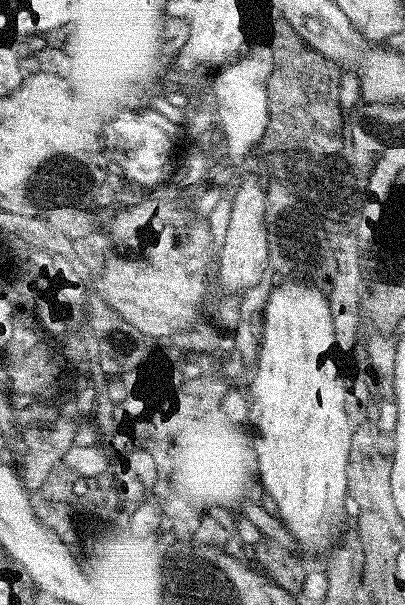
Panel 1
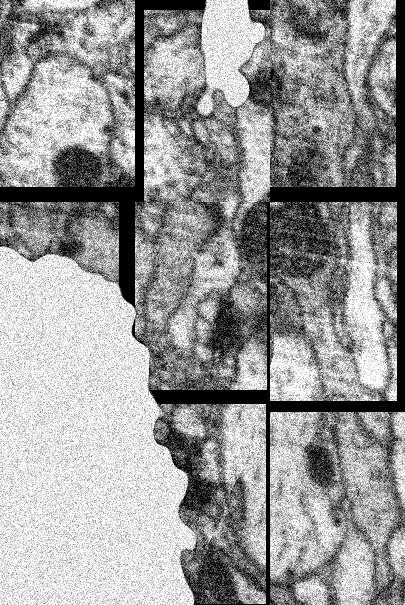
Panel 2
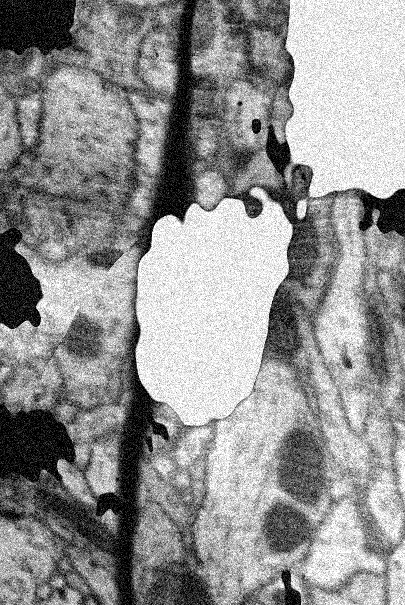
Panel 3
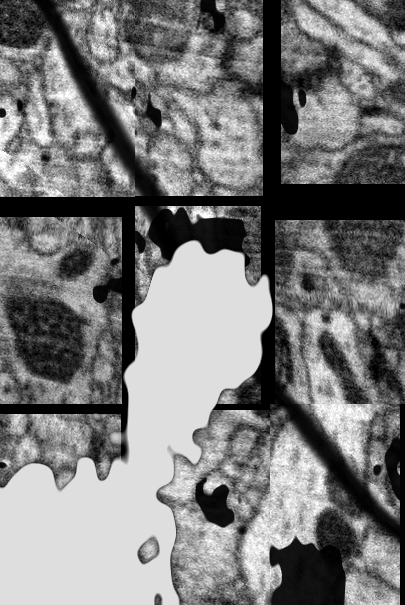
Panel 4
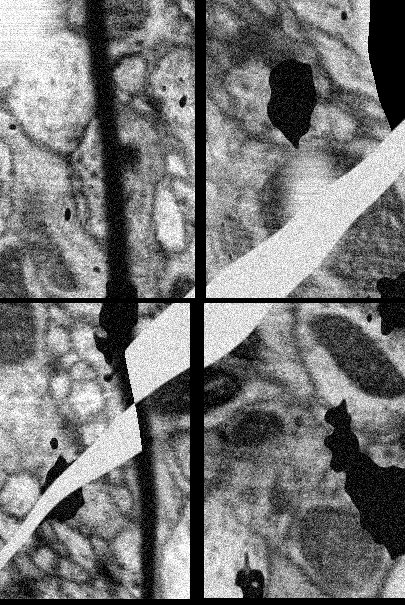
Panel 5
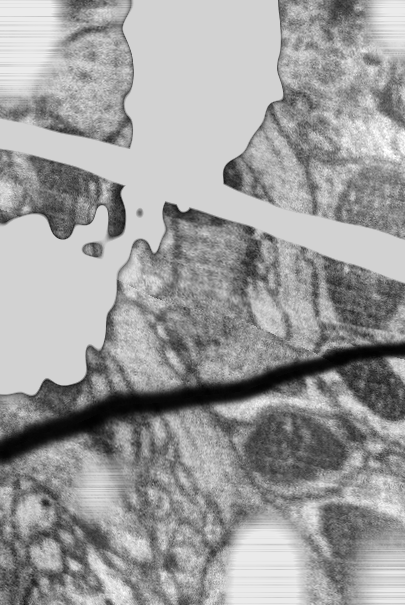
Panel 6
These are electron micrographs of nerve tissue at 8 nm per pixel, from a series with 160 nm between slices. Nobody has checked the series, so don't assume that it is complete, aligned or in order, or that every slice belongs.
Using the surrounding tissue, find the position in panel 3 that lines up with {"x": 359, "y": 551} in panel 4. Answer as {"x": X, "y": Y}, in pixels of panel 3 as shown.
{"x": 312, "y": 534}

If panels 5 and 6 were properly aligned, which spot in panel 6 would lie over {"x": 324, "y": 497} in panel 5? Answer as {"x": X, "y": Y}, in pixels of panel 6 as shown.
{"x": 359, "y": 501}

